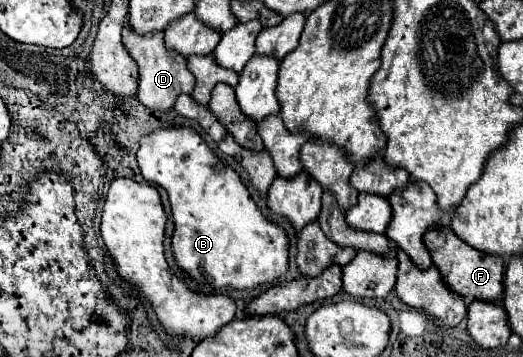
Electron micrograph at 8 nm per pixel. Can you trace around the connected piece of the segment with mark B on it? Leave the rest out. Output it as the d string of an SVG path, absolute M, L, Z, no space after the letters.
M171 127L171 129L159 129L159 131L155 131L155 133L147 135L147 137L143 137L143 139L141 139L141 147L139 147L139 151L137 151L137 165L139 165L139 171L141 171L141 175L143 175L145 181L161 185L161 187L167 191L167 195L169 195L171 211L173 211L173 223L175 223L175 231L173 231L173 237L171 237L173 257L175 257L179 269L185 271L193 281L197 281L199 285L203 285L203 283L213 285L215 289L229 289L229 287L231 287L231 289L243 291L243 289L255 289L257 285L263 285L263 283L273 283L273 281L277 281L279 277L283 277L283 275L287 273L287 269L289 269L289 255L287 255L289 243L287 243L285 231L279 229L275 223L267 221L267 219L261 215L261 211L257 209L255 201L251 199L247 187L241 183L239 175L237 175L229 165L223 165L221 160L193 129L187 129L187 127Z

